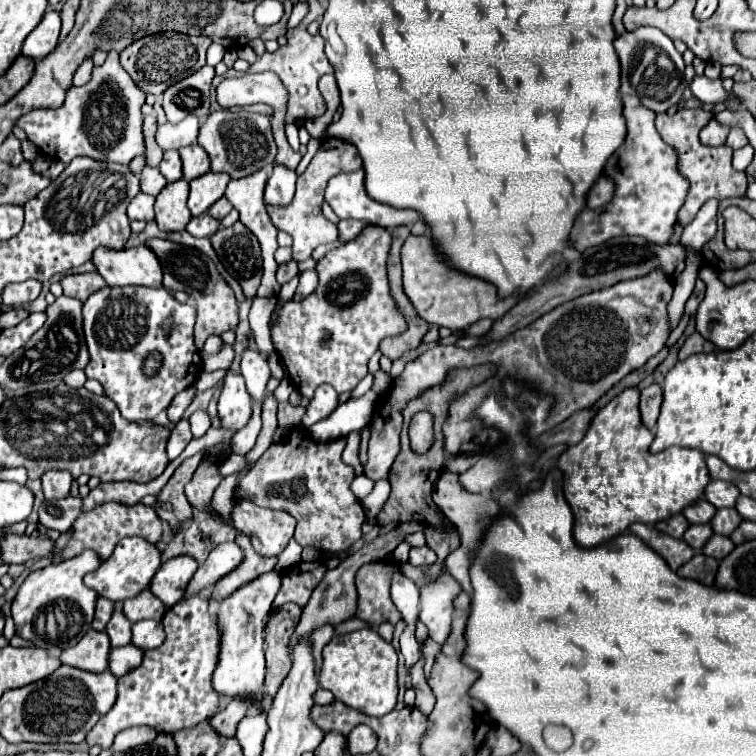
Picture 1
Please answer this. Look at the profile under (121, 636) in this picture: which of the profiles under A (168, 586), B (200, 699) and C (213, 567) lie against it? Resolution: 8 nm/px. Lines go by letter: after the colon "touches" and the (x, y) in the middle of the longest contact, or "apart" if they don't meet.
A: apart
B: apart
C: apart

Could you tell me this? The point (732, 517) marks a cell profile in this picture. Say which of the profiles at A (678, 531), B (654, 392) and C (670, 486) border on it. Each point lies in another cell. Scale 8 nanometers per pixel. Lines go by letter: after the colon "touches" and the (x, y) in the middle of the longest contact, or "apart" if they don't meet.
A: apart
B: apart
C: apart

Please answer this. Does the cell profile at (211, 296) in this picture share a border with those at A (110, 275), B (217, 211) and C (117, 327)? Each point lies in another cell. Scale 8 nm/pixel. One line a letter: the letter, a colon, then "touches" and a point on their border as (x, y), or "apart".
A: touches (157, 259)
B: apart
C: touches (195, 319)

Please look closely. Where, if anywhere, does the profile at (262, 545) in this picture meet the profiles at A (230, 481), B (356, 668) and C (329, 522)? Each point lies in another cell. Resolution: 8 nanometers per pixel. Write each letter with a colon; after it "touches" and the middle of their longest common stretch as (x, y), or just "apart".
A: touches (231, 511)
B: apart
C: touches (272, 509)

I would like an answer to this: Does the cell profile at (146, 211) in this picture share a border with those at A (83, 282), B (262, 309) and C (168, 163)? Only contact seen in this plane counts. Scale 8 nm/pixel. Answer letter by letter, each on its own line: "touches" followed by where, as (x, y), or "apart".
A: apart
B: apart
C: apart

